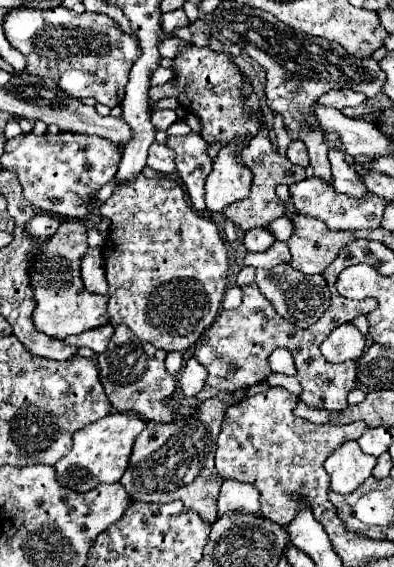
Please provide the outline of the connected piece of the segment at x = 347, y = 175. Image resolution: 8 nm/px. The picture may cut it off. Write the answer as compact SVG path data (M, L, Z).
M331 148L327 156L329 156L331 170L333 170L333 188L337 192L349 194L353 198L365 196L367 188L363 184L357 184L357 176L355 176L353 168L345 162L345 152L339 148Z

